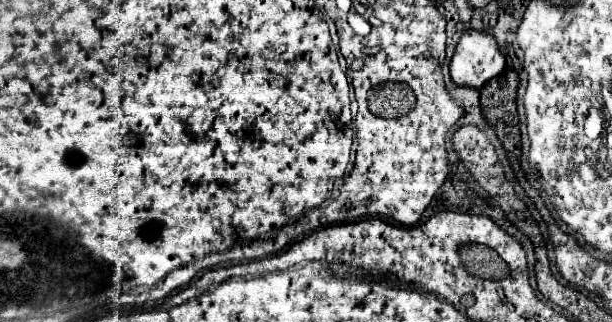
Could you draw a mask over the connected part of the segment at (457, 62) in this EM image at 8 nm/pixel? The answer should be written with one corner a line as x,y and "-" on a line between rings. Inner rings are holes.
477,31
463,33
451,59
451,79
457,87
481,89
487,81
501,75
503,69
505,57
491,35

